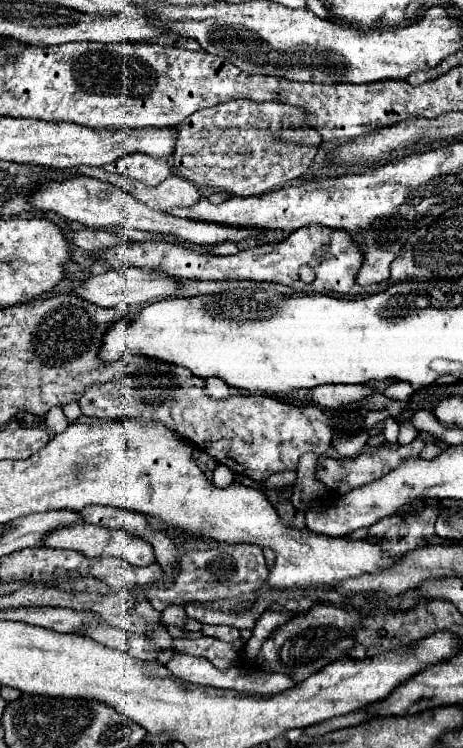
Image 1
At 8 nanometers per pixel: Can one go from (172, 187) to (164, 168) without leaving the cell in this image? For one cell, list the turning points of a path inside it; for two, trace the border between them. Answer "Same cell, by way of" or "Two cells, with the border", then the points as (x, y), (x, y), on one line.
Two cells, with the border (126, 176), (134, 178), (134, 181), (143, 182), (143, 184), (156, 186), (157, 184), (161, 184), (161, 182), (164, 182), (170, 175), (175, 173)

